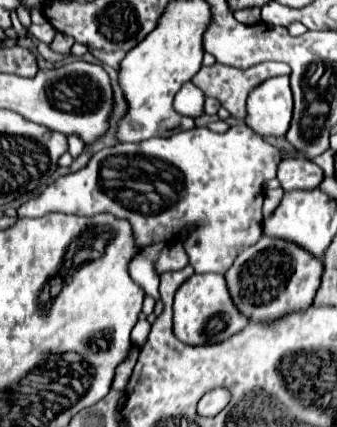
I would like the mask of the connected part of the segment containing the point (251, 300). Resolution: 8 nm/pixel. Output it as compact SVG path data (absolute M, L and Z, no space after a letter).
M263 236L257 244L239 252L233 266L225 272L225 280L237 310L247 316L249 322L267 324L311 306L311 300L319 288L321 264L321 260L315 260L315 256L295 248L295 244L287 240Z

